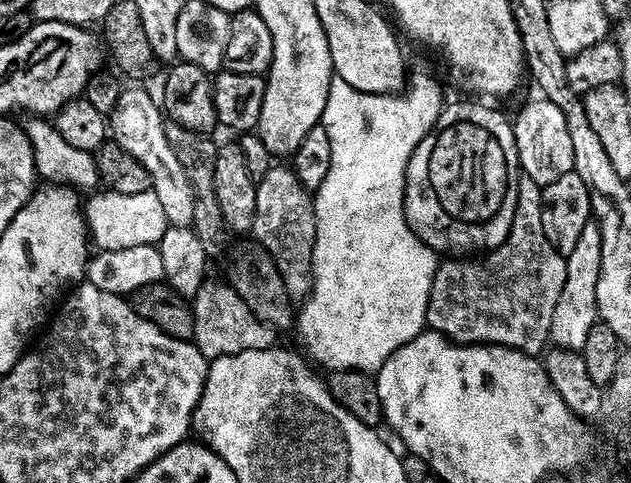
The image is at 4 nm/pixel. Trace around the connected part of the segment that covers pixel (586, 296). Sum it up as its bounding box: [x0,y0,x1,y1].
[550,223,601,350]

